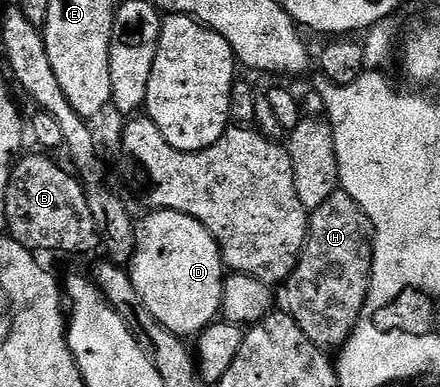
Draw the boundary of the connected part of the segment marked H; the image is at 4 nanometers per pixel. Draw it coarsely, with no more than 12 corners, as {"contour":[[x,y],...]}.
{"contour":[[342,189],[311,211],[287,314],[339,348],[369,301],[372,221]]}

